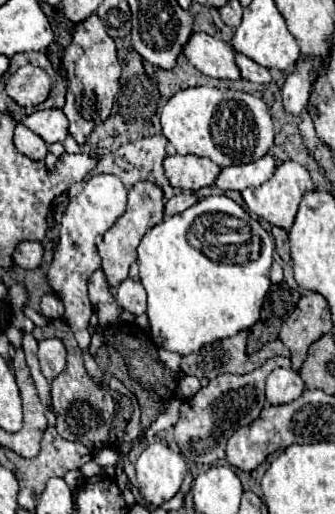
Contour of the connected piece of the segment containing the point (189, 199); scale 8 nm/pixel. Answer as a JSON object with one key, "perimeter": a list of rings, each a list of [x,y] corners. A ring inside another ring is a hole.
{"perimeter":[[[182,192],[182,194],[178,194],[178,196],[174,196],[174,198],[170,198],[170,200],[166,202],[166,214],[168,214],[168,216],[180,214],[180,212],[184,212],[186,208],[194,206],[196,202],[198,202],[198,198],[196,198],[192,192]]]}

